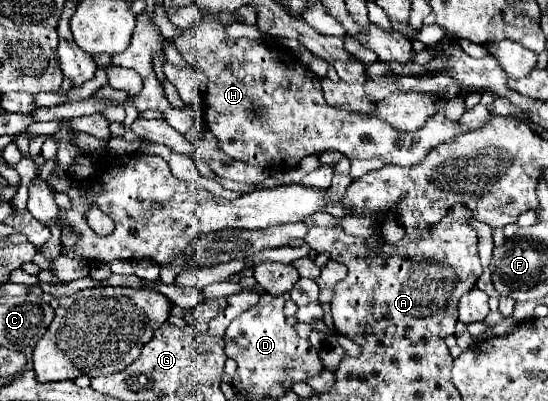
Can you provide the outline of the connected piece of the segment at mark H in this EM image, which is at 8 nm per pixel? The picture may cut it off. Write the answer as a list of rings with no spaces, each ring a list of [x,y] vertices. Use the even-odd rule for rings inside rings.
[[[218,21],[192,27],[190,35],[176,39],[176,47],[188,65],[196,66],[210,77],[206,125],[218,139],[218,147],[234,161],[285,171],[316,151],[340,151],[348,159],[378,157],[386,165],[412,167],[436,145],[472,131],[440,113],[432,115],[422,129],[410,133],[392,129],[392,125],[378,117],[330,107],[322,95],[322,79],[312,75],[310,69],[292,61],[288,55],[282,57],[266,43],[238,39],[234,45],[224,45],[224,29],[226,25]],[[288,133],[298,133],[298,138],[291,137],[297,141],[288,141]],[[276,160],[279,166],[272,165]]]

